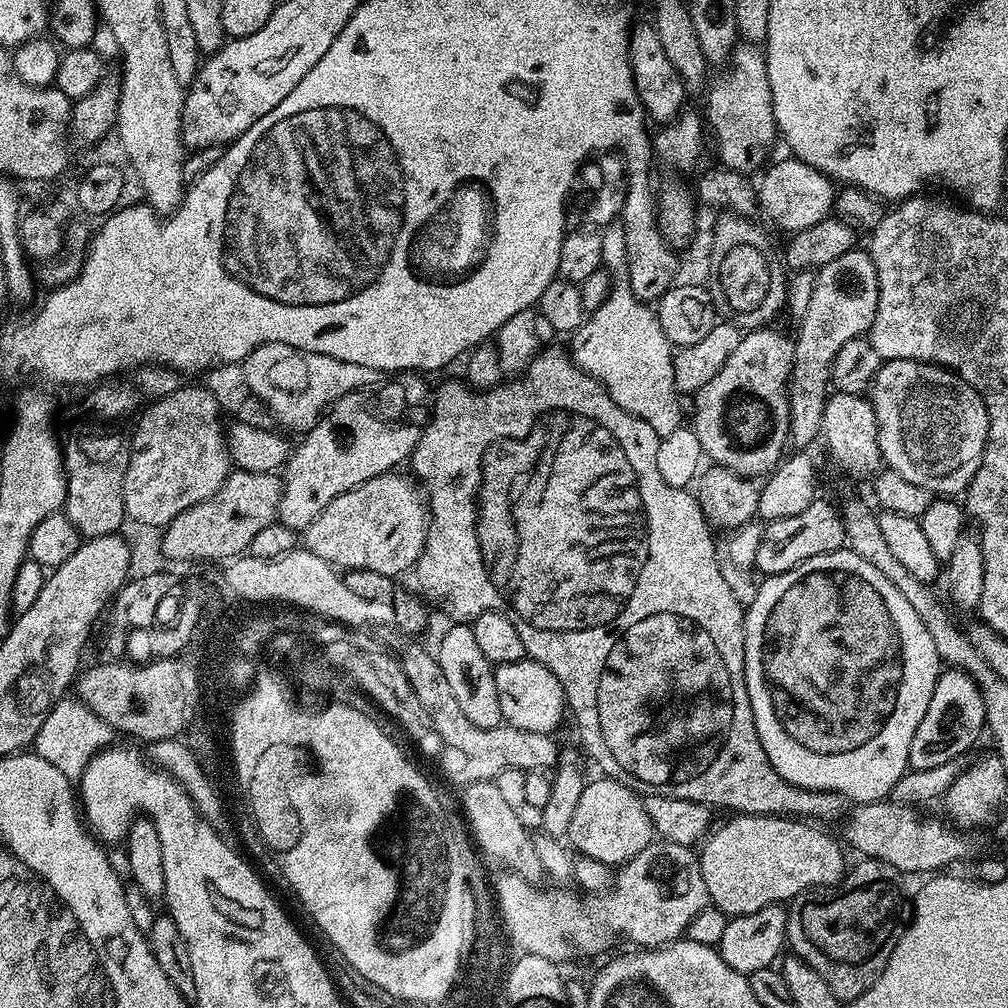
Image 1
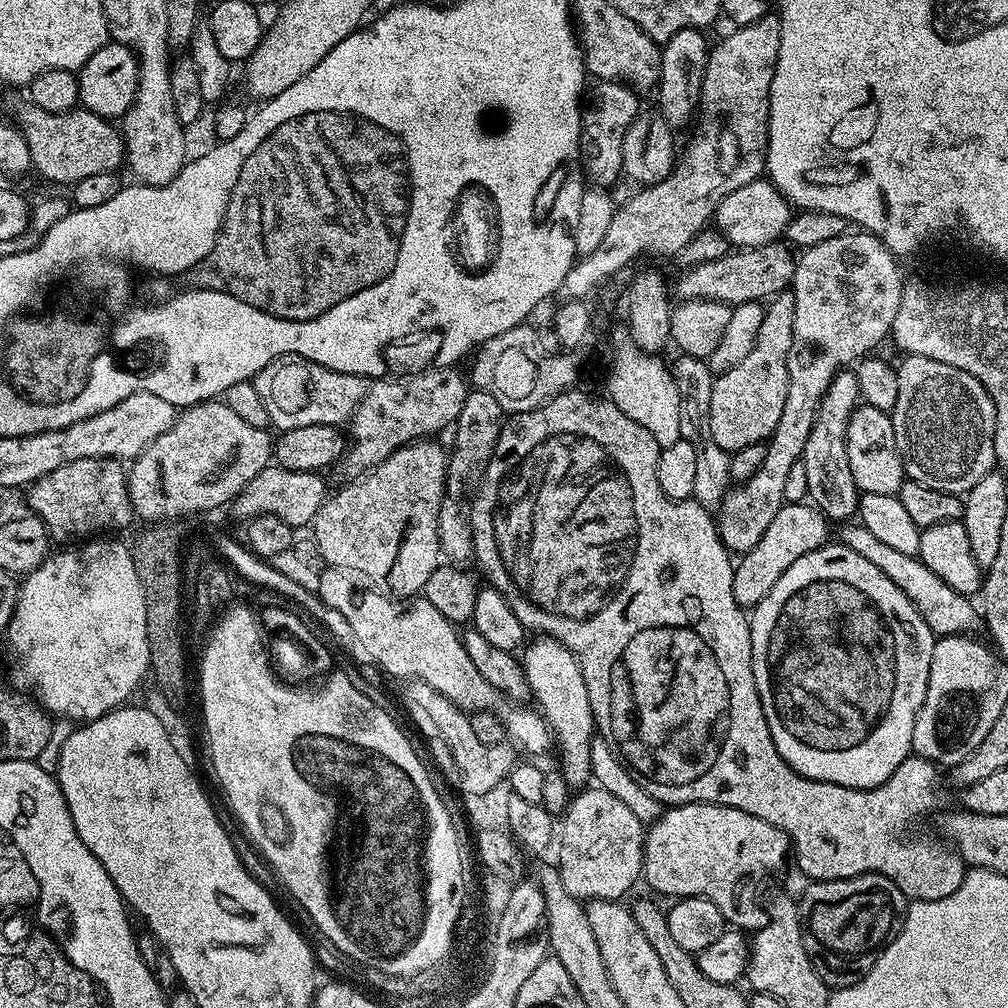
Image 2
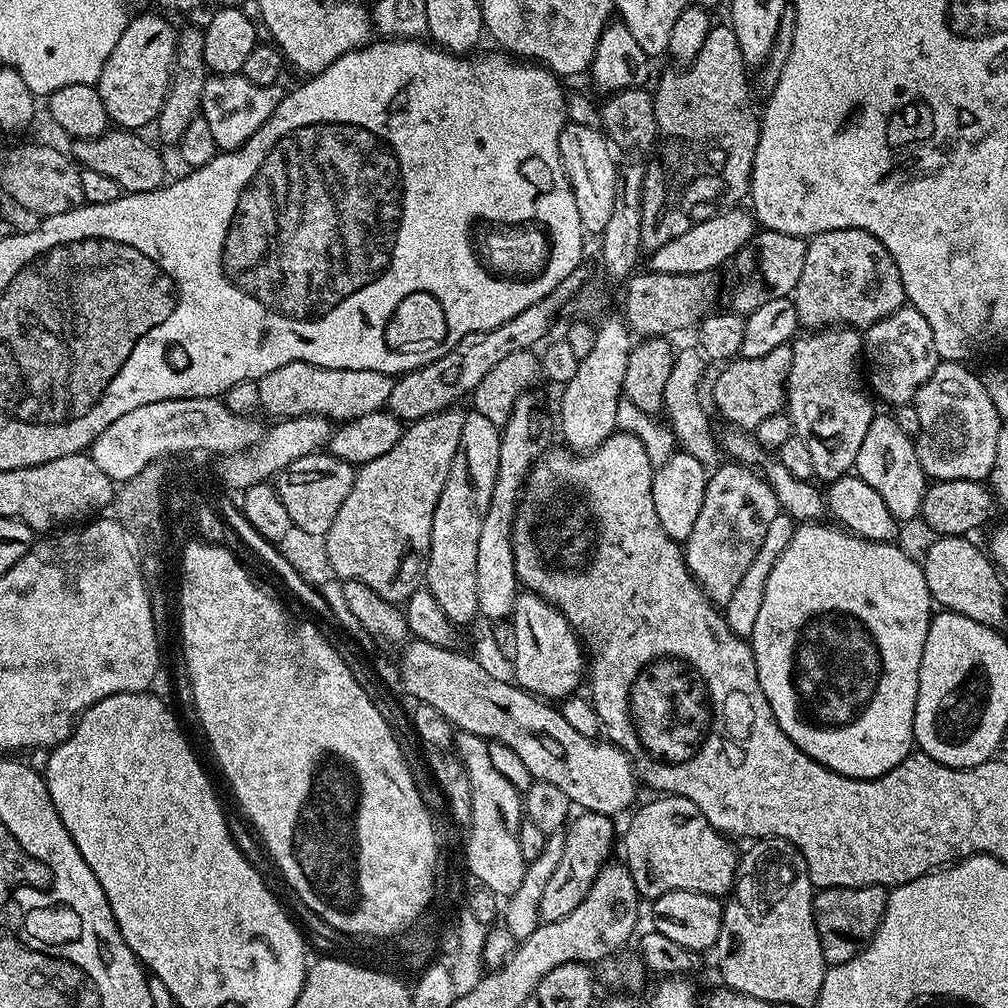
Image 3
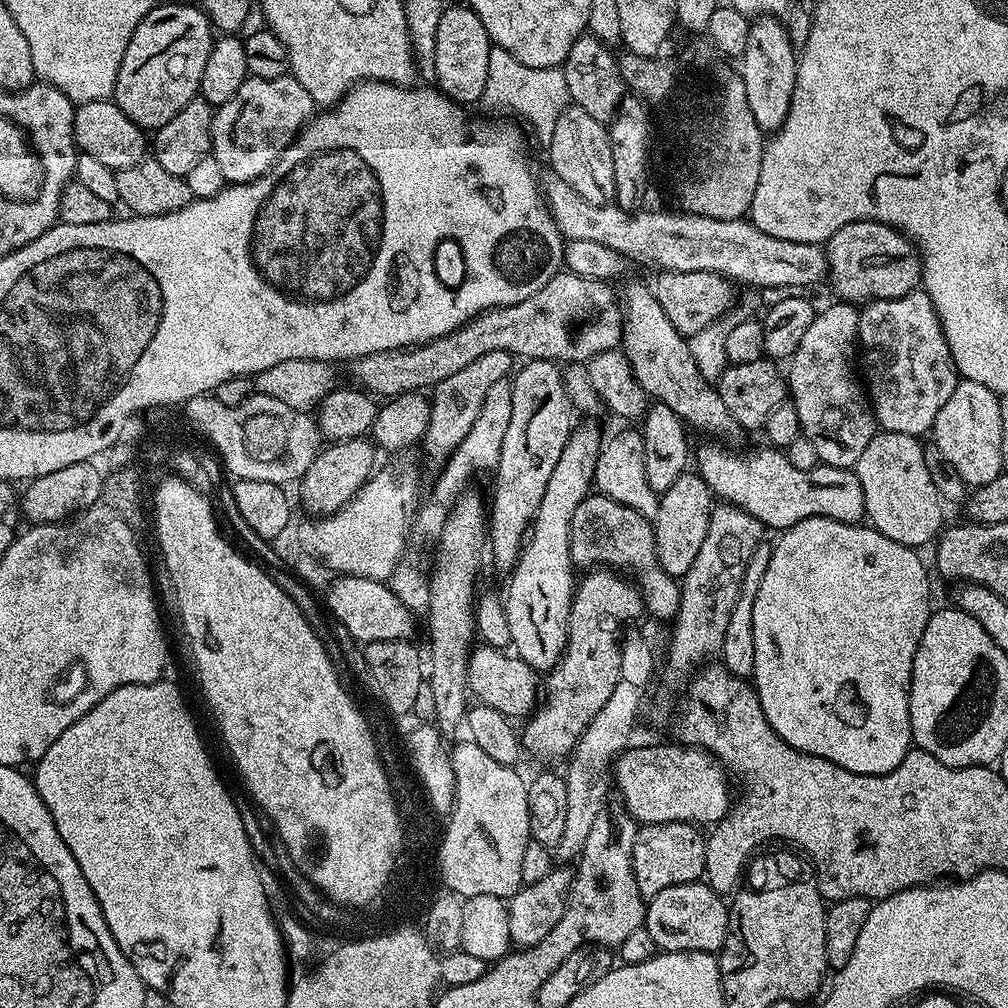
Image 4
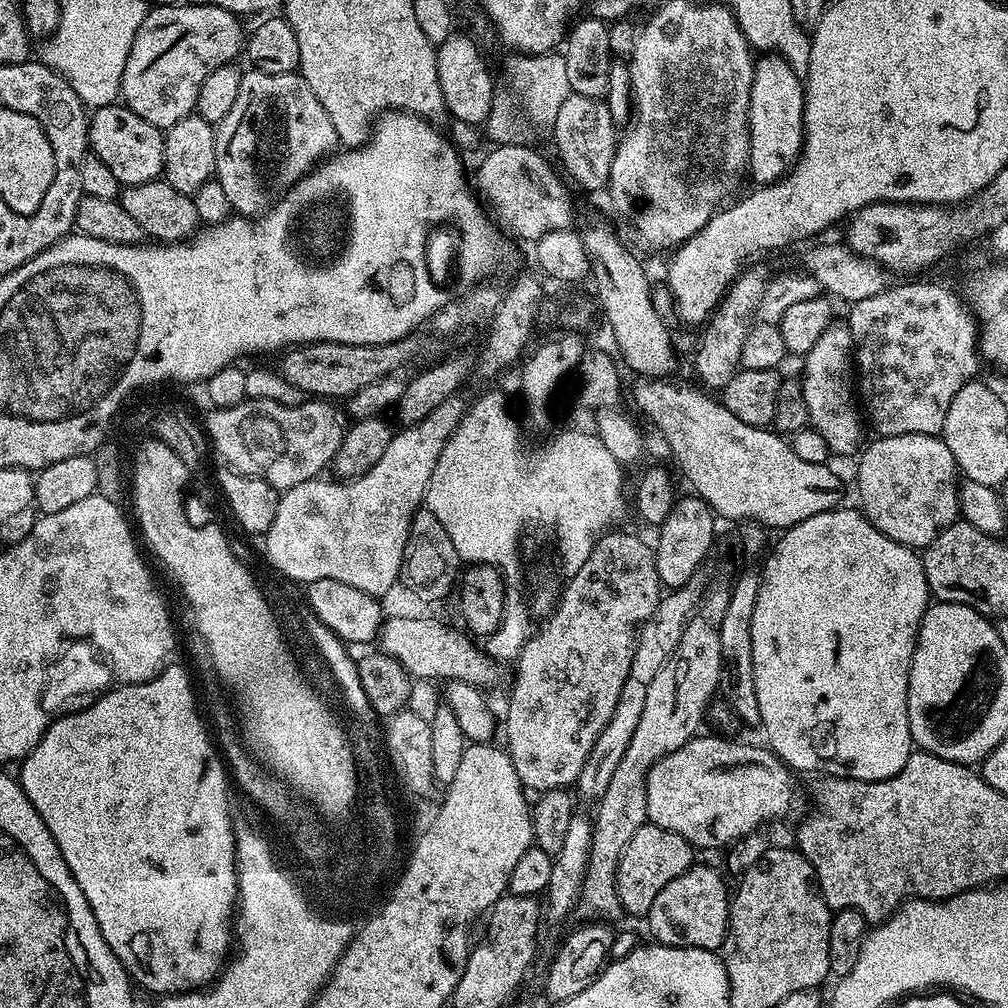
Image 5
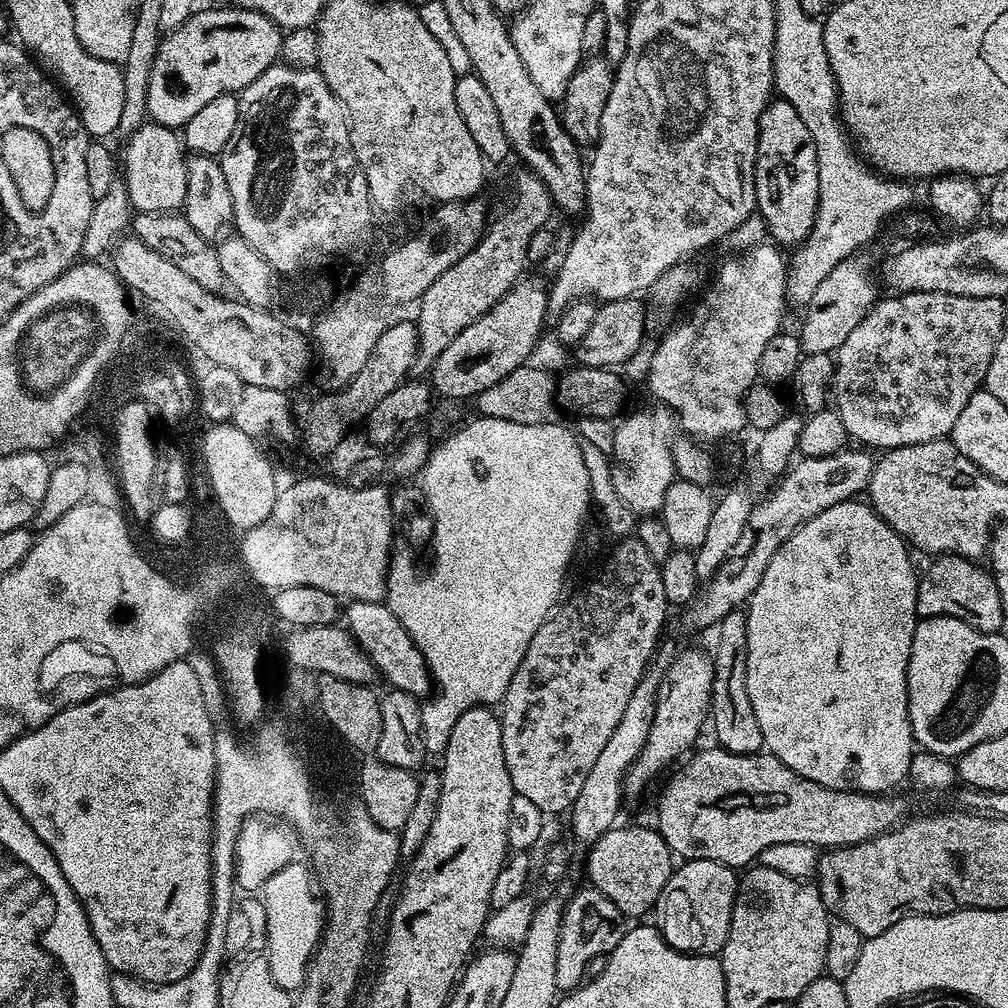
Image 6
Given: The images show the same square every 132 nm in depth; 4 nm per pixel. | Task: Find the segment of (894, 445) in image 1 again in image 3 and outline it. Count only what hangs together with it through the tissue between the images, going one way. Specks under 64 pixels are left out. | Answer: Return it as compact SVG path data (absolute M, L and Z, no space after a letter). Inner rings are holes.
M941 362L934 374L920 384L914 397L920 432L914 437L918 462L922 462L925 477L937 480L979 480L987 481L990 466L994 466L994 449L1002 421L990 394L984 389L983 379L975 376L960 362Z

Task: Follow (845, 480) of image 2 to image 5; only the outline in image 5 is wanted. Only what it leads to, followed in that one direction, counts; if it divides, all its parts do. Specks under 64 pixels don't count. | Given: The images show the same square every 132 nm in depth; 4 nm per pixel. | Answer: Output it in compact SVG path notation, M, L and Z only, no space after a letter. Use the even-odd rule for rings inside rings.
M833 324L826 329L804 357L803 364L803 394L806 397L809 425L818 430L833 455L853 455L859 449L862 430L854 388L850 386L849 377L854 374L854 349L847 325Z

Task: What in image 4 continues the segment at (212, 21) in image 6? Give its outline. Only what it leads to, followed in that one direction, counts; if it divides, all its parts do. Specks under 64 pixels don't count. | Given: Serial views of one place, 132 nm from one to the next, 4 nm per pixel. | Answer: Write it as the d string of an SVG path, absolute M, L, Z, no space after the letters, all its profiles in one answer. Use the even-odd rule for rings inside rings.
M157 3L138 22L138 30L134 30L134 38L130 38L126 54L122 54L114 103L140 128L155 130L166 126L199 93L202 70L206 70L213 43L214 29L203 7Z

